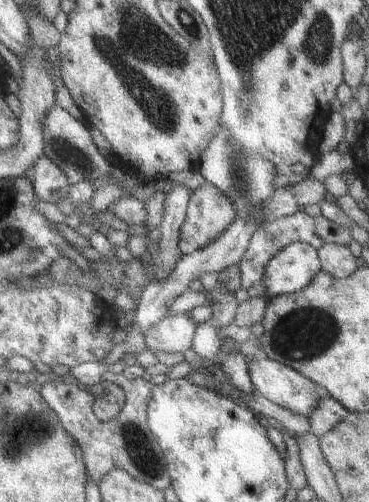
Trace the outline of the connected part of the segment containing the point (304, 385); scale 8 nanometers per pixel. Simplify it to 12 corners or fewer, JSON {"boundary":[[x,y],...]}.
{"boundary":[[249,357],[254,395],[309,417],[323,388],[294,369]]}

